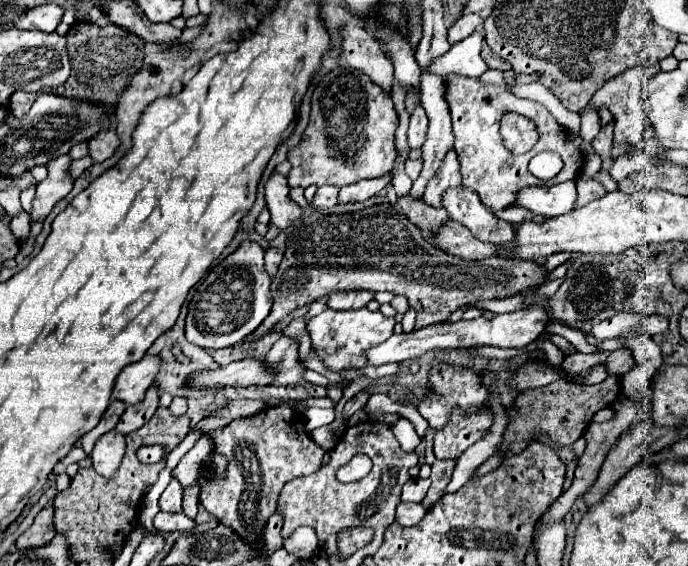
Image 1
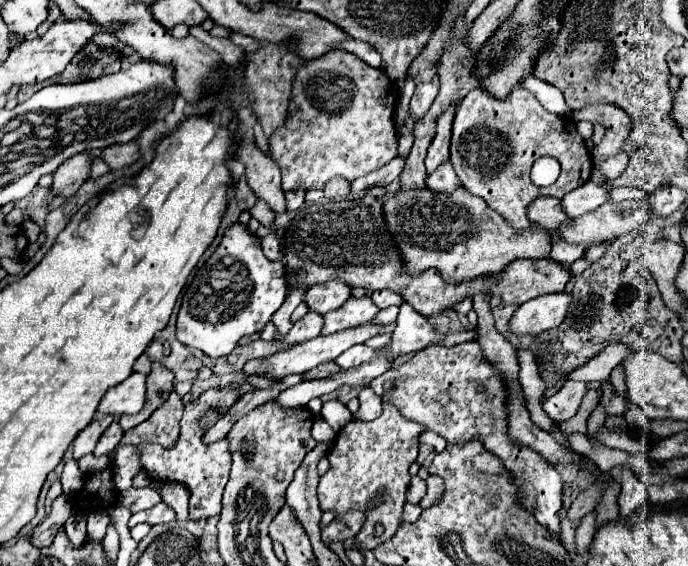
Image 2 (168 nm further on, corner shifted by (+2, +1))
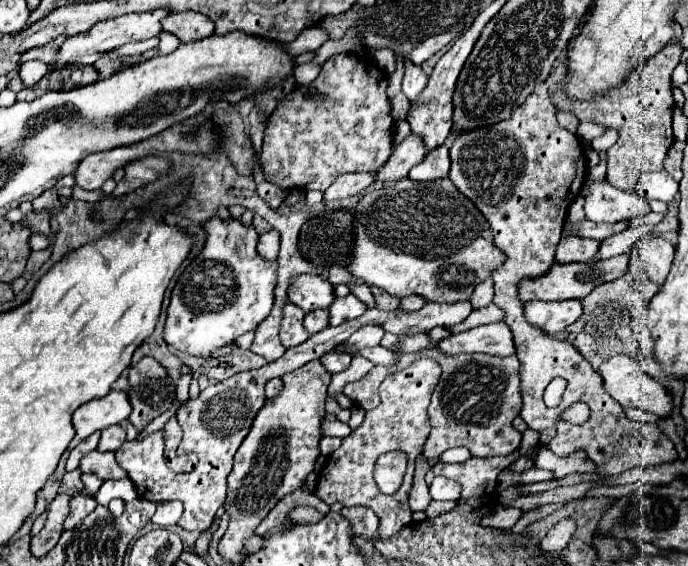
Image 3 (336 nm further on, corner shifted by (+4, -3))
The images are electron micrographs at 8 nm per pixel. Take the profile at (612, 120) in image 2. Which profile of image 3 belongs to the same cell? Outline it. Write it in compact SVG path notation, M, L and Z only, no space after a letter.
M609 128L603 136L599 136L599 138L595 138L593 142L591 142L591 146L593 146L593 150L597 150L597 152L607 152L615 142L617 142L617 138L619 138L619 134L617 134L617 130L613 130L613 128Z

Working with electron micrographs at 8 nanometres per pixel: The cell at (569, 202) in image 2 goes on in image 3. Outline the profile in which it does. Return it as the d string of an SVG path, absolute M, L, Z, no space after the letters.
M605 180L591 182L591 194L585 198L585 218L593 222L631 222L649 212L639 194L617 190Z

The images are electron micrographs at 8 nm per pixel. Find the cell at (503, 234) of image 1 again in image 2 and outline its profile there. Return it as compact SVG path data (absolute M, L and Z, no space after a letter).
M451 162L443 164L443 168L437 168L433 174L429 174L425 182L427 182L427 188L433 190L433 192L451 194L457 188L461 188L461 182L459 182L459 178L457 178Z

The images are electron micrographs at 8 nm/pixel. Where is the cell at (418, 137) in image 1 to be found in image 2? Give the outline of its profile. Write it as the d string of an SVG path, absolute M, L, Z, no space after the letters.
M429 82L429 84L419 84L419 86L417 86L417 90L415 90L413 98L411 98L411 106L409 106L411 116L413 116L415 122L421 120L421 118L427 114L427 110L431 108L437 92L439 92L439 88L437 88L433 82Z

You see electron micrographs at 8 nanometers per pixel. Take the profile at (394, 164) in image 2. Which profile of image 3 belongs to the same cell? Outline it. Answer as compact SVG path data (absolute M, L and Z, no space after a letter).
M409 134L395 150L393 154L389 156L387 164L381 168L381 172L377 174L377 180L379 182L385 182L385 180L399 180L399 178L405 178L409 174L409 168L413 168L413 164L421 162L423 156L427 154L427 148L425 148L425 142L415 136L415 134Z

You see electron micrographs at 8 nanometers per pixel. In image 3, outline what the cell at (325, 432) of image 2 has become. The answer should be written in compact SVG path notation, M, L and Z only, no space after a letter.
M323 436L323 438L321 438L321 444L319 444L323 456L333 454L339 446L341 446L341 438L333 438L333 436Z

